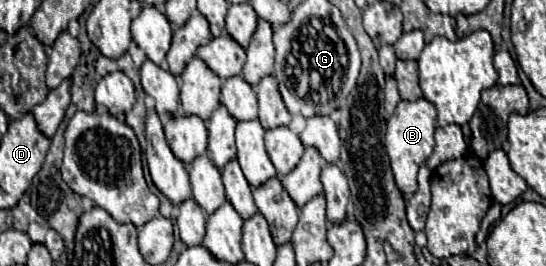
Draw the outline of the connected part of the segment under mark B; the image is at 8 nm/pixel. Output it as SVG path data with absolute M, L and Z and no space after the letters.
M423 97L417 101L399 101L393 115L387 121L387 135L385 135L385 149L391 159L391 169L395 175L395 183L401 193L415 193L417 189L417 171L421 163L427 161L427 157L433 153L435 141L435 119L437 111L435 105Z

